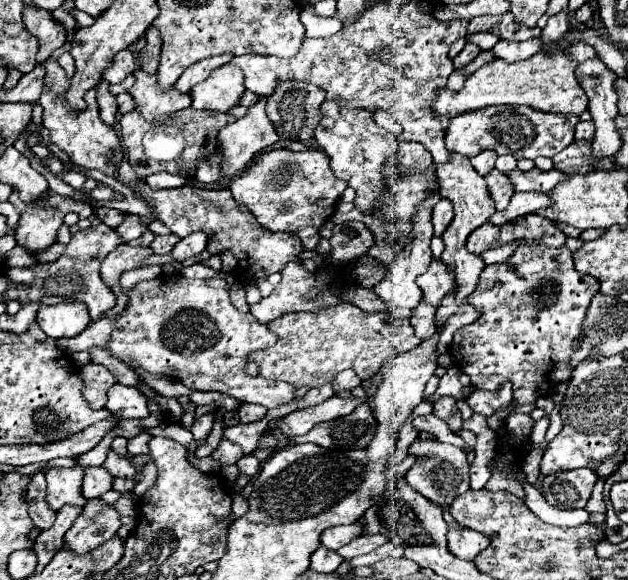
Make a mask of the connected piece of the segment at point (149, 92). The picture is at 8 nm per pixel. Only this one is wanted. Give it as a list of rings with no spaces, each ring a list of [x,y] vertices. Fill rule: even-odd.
[[[142,70],[133,72],[136,84],[130,88],[130,94],[136,96],[136,106],[142,116],[152,122],[162,114],[172,114],[190,106],[190,94],[178,94],[178,90],[162,90],[158,86],[156,74],[148,74]]]

